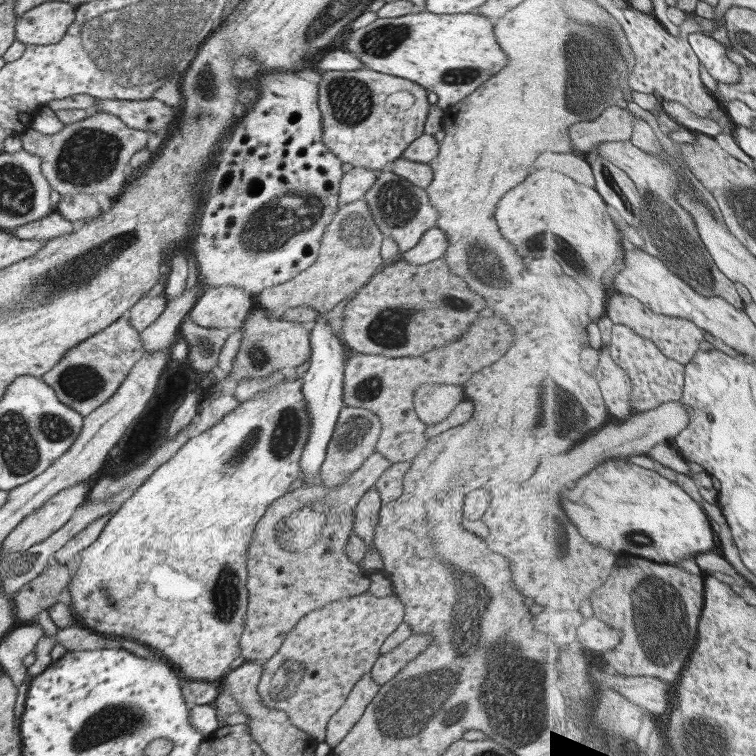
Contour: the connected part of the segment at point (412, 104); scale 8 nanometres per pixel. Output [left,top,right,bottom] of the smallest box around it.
[319,68,431,171]

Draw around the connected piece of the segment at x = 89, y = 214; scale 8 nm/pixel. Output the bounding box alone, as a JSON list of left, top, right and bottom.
[56,194,101,227]

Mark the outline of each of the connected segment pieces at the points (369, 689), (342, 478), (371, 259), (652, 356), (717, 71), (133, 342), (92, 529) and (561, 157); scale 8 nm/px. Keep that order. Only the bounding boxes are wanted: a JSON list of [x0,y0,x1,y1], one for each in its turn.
[[325,672,381,748],[320,406,381,488],[258,198,383,315],[610,324,687,412],[688,33,742,84],[41,317,144,417],[52,513,113,572],[534,154,598,186]]

